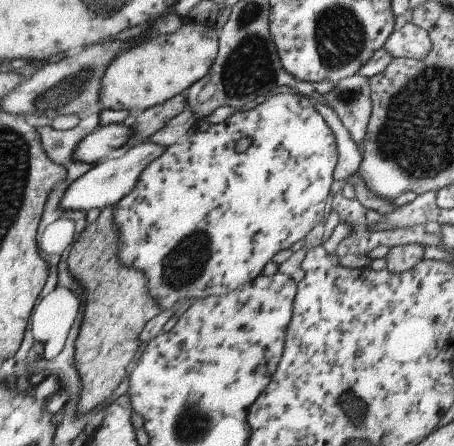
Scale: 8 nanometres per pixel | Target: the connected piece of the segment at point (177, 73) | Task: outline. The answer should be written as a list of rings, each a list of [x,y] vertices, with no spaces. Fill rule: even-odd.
[[[185,20],[180,29],[167,36],[155,36],[117,56],[101,78],[99,102],[103,109],[138,113],[184,93],[201,80],[218,54],[215,26]]]

